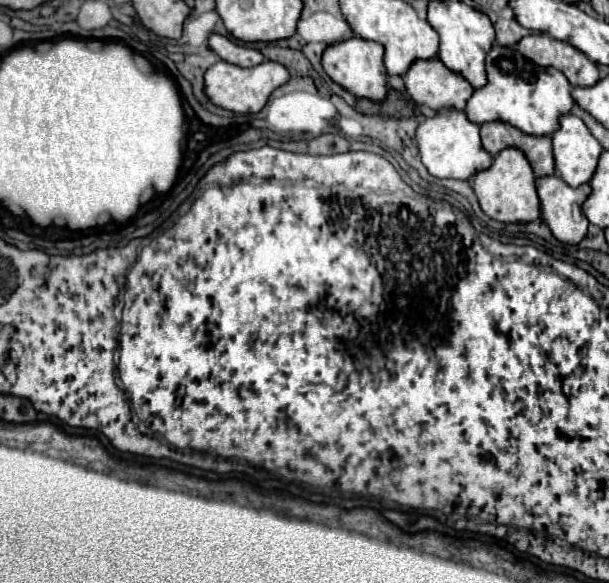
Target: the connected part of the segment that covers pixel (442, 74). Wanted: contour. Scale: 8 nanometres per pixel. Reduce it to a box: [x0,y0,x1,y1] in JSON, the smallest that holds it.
[403,56,473,112]

